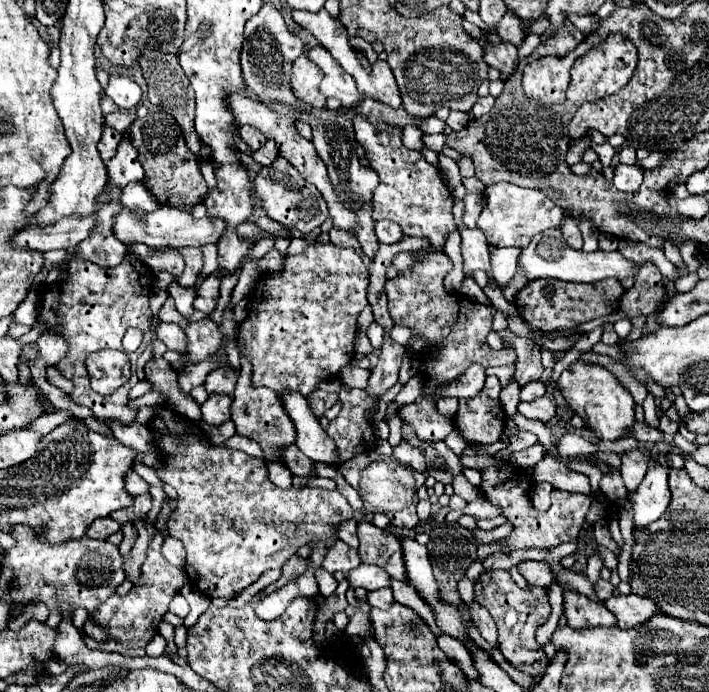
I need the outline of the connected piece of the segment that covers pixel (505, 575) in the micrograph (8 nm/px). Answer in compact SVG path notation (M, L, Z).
M488 570L488 572L482 572L482 576L474 582L474 596L476 596L476 602L484 606L496 622L498 644L500 644L500 652L504 654L504 658L514 668L526 674L532 674L532 676L544 674L548 660L546 660L544 648L536 642L534 634L536 634L536 628L542 626L550 616L550 604L548 604L546 590L538 586L530 586L530 590L522 590L512 580L510 572Z

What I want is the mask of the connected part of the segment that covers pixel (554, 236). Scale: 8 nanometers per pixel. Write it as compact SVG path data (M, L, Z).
M550 228L546 232L540 232L532 238L532 242L524 248L520 256L520 266L524 268L526 276L530 280L536 278L558 278L558 280L568 280L568 282L598 282L604 278L628 278L638 272L640 266L624 258L620 252L604 252L596 250L592 254L582 252L582 250L572 250L566 240L562 238L562 232L558 228Z

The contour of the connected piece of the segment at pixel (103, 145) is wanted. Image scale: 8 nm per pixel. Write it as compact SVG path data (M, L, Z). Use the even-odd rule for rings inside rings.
M108 126L104 128L102 140L100 140L100 144L98 144L98 150L100 150L100 156L102 156L104 162L114 156L114 152L116 152L116 148L118 148L118 144L120 144L120 138L122 138L122 134L116 132L114 128L108 128Z

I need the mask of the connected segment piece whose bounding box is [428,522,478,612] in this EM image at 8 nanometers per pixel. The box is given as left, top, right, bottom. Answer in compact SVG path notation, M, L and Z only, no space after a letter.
M444 522L444 524L436 524L436 526L430 528L428 554L430 554L434 578L436 578L436 582L438 582L438 586L440 586L440 596L442 596L448 604L460 608L462 612L464 612L464 608L462 608L462 600L460 600L460 596L458 596L458 592L456 592L456 584L458 584L458 580L466 574L468 566L474 562L474 558L476 558L476 548L478 548L478 546L476 546L476 542L474 542L474 538L472 538L472 532L466 530L466 528L462 528L460 524L446 524L446 522Z

